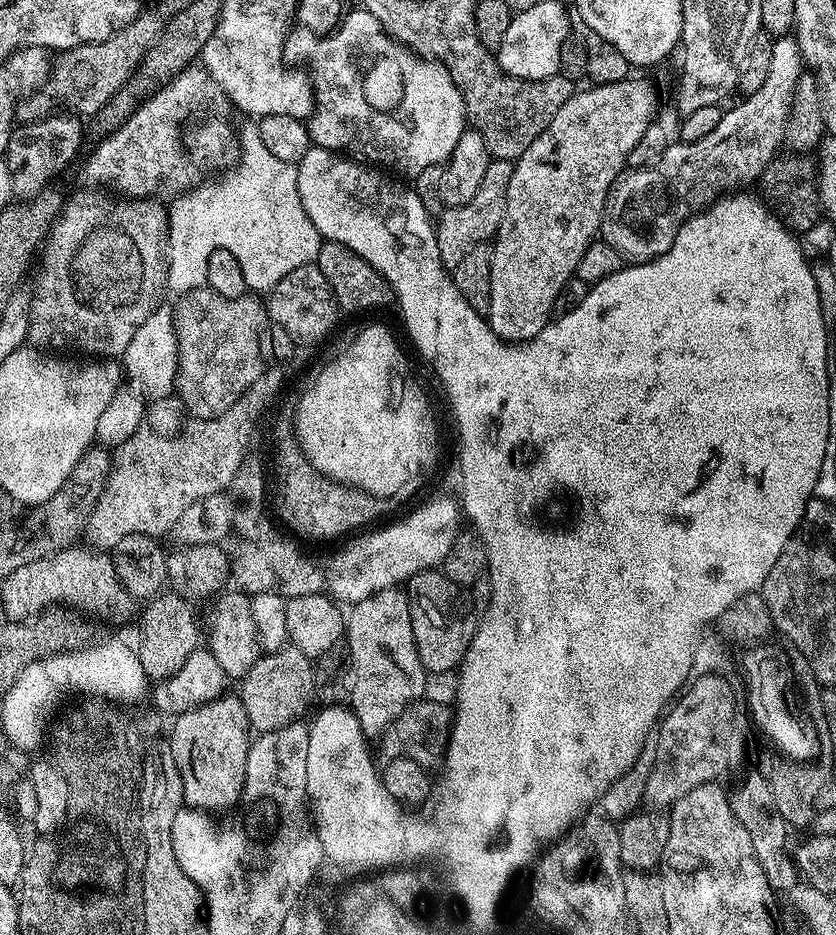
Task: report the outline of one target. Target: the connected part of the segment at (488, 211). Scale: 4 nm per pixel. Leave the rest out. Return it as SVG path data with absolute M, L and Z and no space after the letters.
M489 159L486 175L482 178L482 186L474 193L474 198L457 208L444 208L439 213L435 225L438 250L442 254L456 252L463 254L479 244L488 244L502 226L502 218L506 214L506 190L510 186L513 161Z

